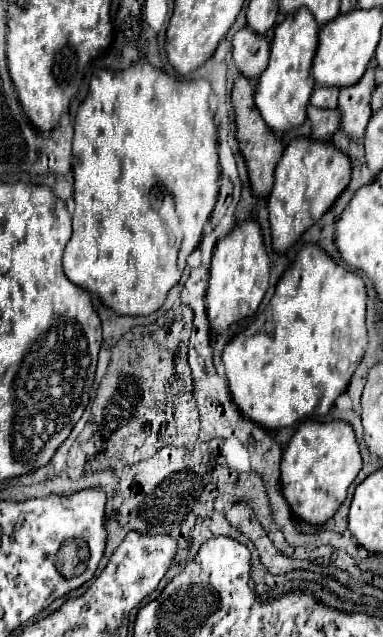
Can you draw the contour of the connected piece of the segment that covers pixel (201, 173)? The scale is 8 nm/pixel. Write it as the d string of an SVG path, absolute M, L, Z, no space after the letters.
M139 58L135 64L131 64L125 70L117 70L117 72L95 70L91 76L89 94L77 110L75 134L73 134L73 156L77 160L75 164L77 168L73 166L73 174L75 174L73 236L63 254L63 268L65 268L67 278L73 284L89 290L91 294L97 294L103 300L103 304L107 304L113 312L121 316L149 316L163 306L167 292L181 280L181 274L185 270L185 260L197 248L203 226L213 212L213 206L217 202L217 192L219 192L221 170L219 170L219 154L217 154L217 146L219 146L217 126L213 120L215 114L211 112L211 106L209 106L209 96L211 96L211 84L207 80L203 78L201 80L179 80L151 66L147 58Z

